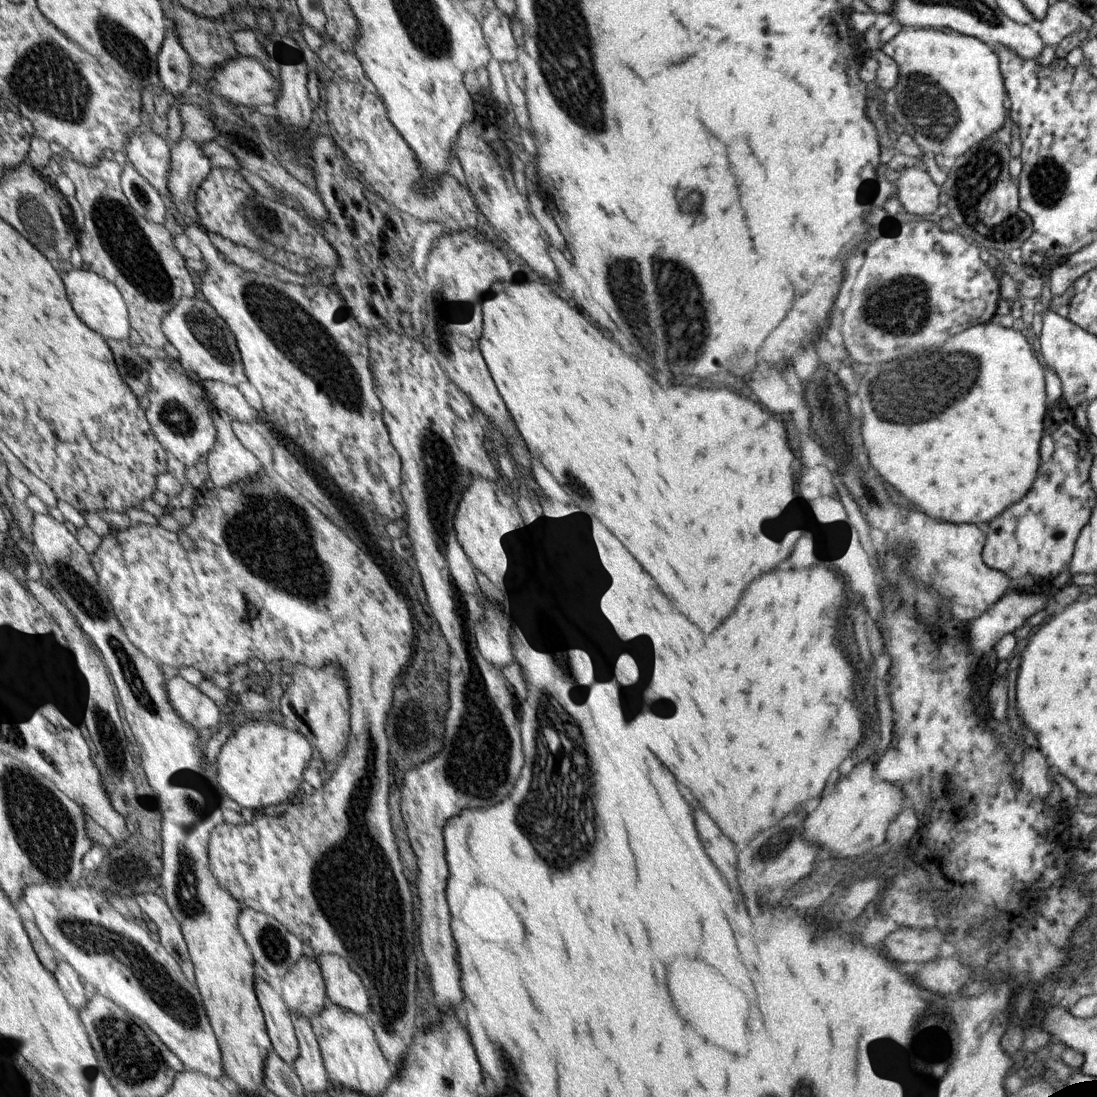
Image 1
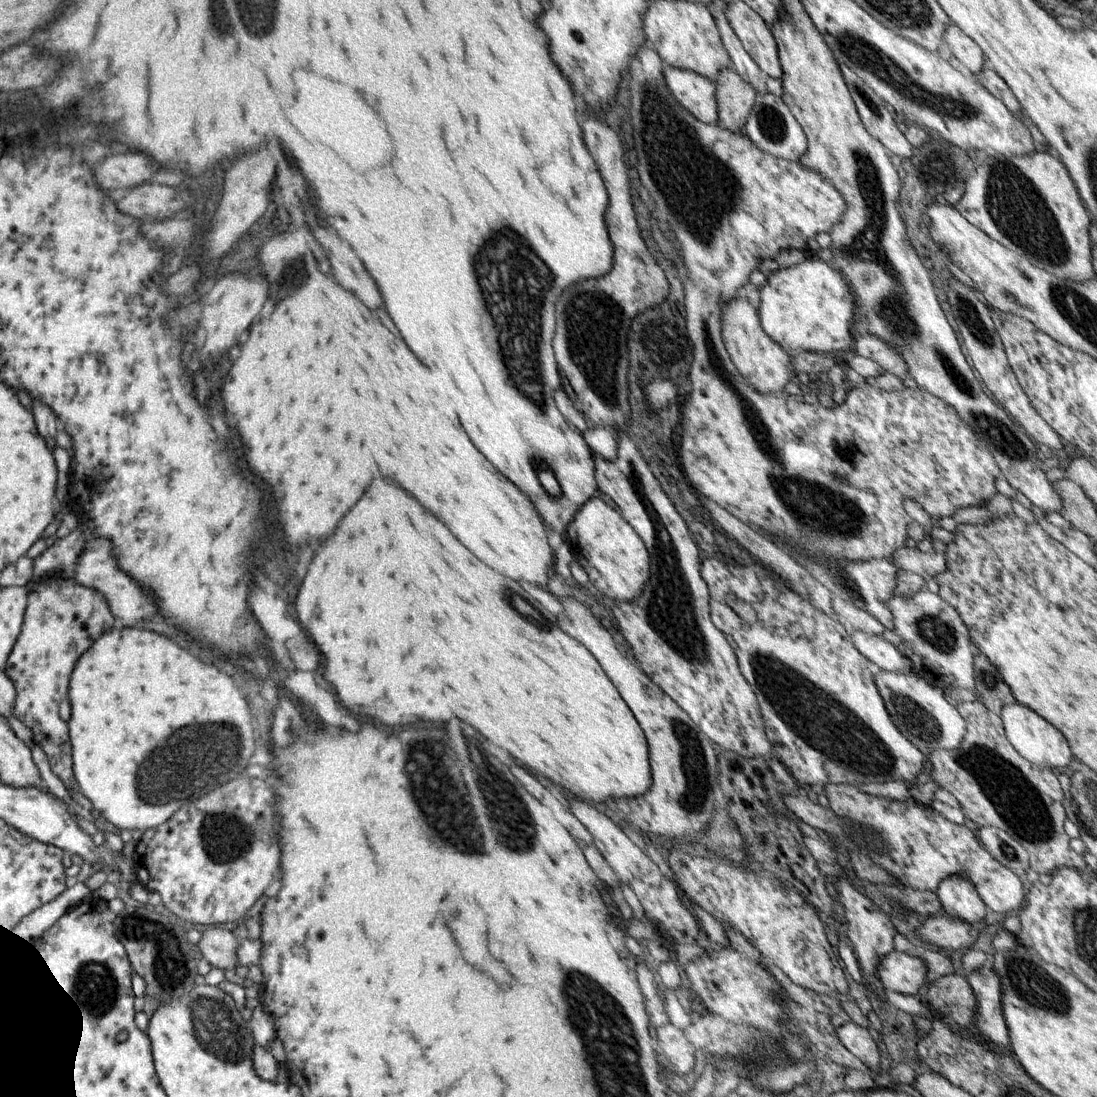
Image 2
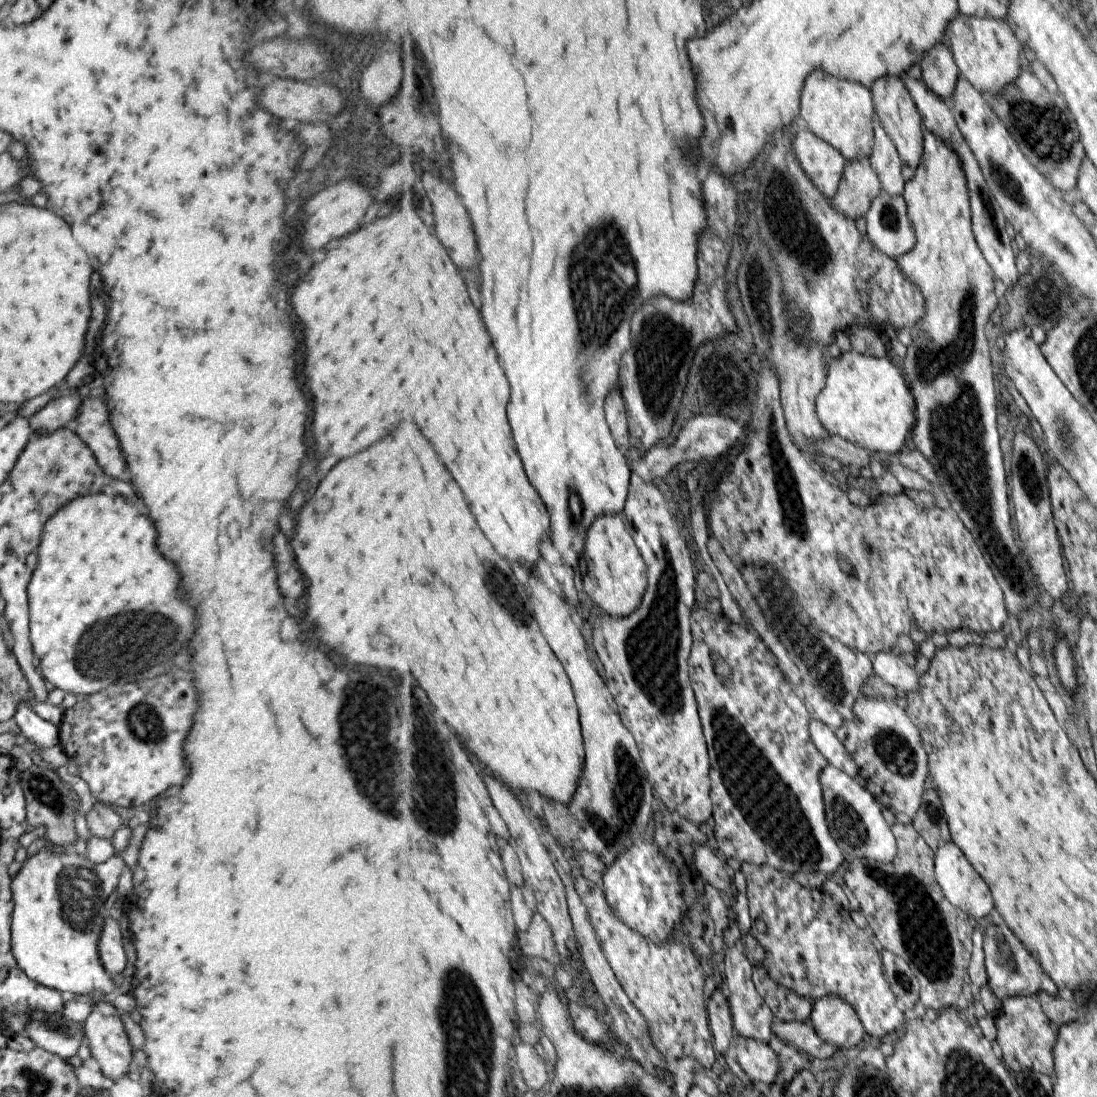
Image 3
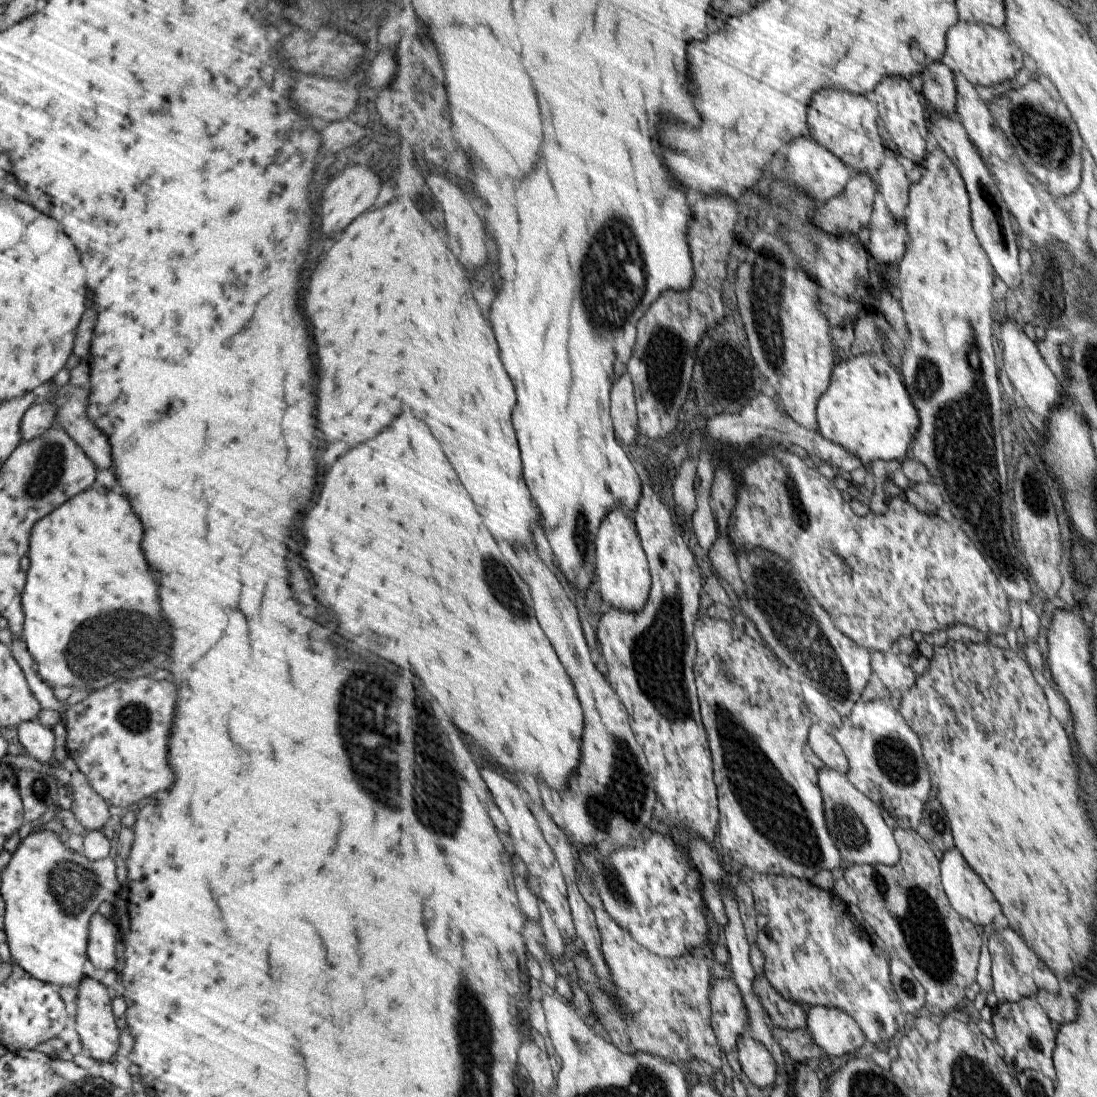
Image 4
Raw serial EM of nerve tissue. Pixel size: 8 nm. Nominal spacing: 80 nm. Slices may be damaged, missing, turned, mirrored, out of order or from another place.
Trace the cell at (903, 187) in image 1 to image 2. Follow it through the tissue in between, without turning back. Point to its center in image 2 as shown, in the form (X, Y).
(216, 946)

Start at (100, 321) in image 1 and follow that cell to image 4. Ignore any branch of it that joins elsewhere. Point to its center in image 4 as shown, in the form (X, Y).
(972, 898)

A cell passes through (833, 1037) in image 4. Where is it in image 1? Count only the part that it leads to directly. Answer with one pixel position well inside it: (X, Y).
(188, 165)

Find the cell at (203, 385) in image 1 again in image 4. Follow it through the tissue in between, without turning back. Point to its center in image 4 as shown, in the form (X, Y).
(824, 744)

